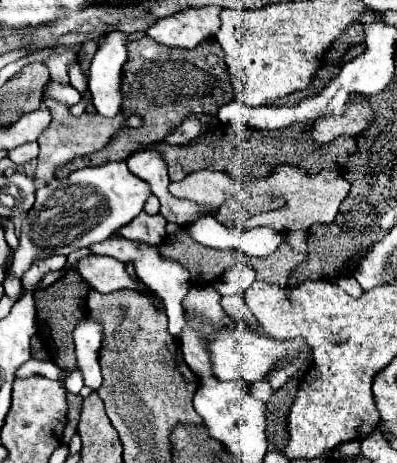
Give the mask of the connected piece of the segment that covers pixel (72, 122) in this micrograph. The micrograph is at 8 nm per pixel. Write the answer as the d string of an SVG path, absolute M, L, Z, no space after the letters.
M46 98L44 104L48 106L50 114L52 114L52 122L50 126L38 136L38 146L40 146L40 152L38 152L38 166L36 166L36 178L44 180L44 182L50 182L52 180L52 174L58 166L78 158L78 156L88 156L92 154L94 150L100 150L104 148L106 144L110 144L112 136L118 134L122 128L138 128L142 126L142 118L136 116L136 114L126 114L126 112L120 112L116 114L114 118L104 118L100 116L98 112L96 114L90 114L90 112L84 112L82 116L72 116L70 114L70 106L58 102L58 100L52 100L52 98Z

